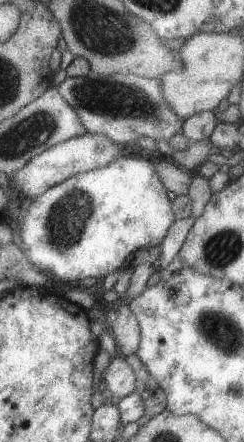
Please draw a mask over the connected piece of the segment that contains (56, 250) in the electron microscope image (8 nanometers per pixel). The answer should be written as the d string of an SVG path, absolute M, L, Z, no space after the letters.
M123 156L113 159L105 167L72 175L30 200L25 215L21 217L19 239L26 261L37 271L49 273L53 280L75 286L85 277L95 277L100 282L107 273L129 267L133 251L161 243L173 221L167 189L161 185L153 163L139 157Z

